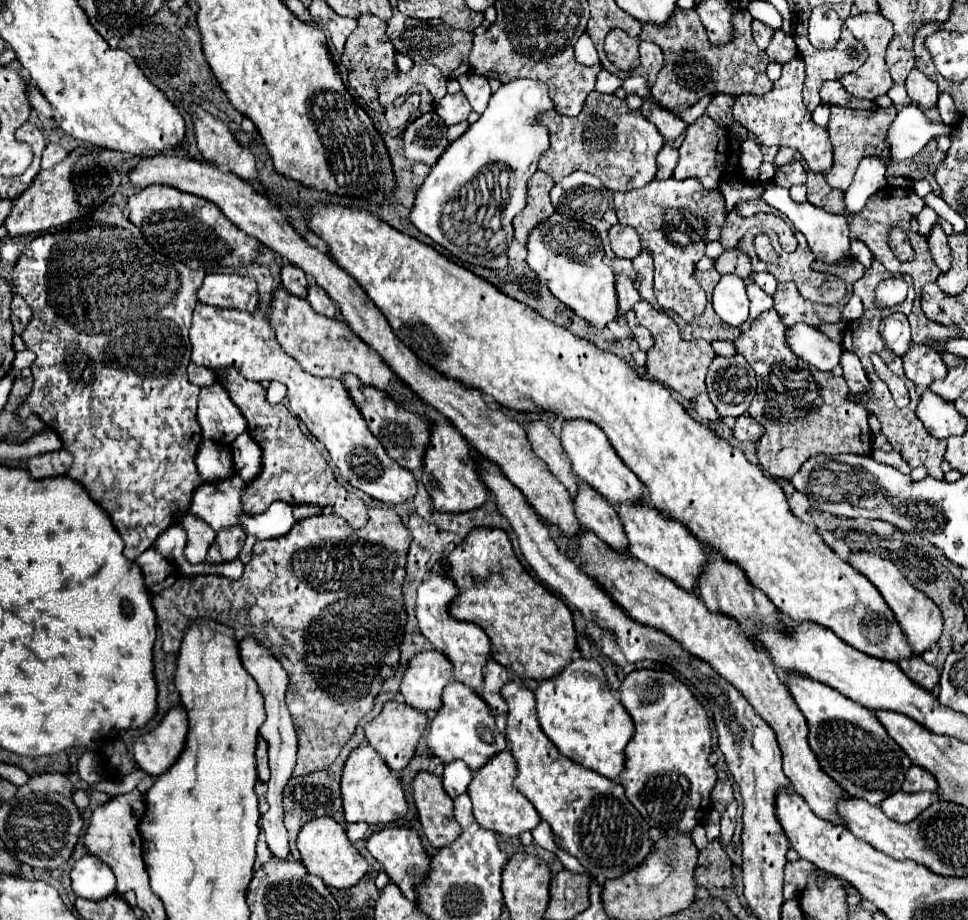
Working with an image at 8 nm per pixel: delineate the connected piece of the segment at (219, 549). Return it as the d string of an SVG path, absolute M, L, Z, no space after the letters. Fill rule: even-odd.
M238 525L228 527L228 529L222 529L216 535L216 541L212 543L206 561L208 563L228 563L228 561L236 559L238 557L238 551L244 545L244 539L246 539L246 533Z

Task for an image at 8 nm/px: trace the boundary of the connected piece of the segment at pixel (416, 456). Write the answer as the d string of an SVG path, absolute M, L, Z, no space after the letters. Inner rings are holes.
M344 375L342 379L350 391L350 397L354 399L356 407L360 409L362 417L366 419L372 435L384 445L386 453L402 467L406 467L408 471L416 471L422 465L422 457L426 453L428 447L428 437L430 437L430 429L428 429L428 421L422 419L420 415L412 415L408 409L404 409L402 405L394 403L390 399L390 395L386 395L384 391L376 391L374 387L366 387L360 383L358 377L354 375Z

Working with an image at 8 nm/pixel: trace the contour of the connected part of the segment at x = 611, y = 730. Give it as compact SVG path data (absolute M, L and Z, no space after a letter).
M576 659L560 675L542 681L542 685L536 689L536 709L538 709L538 721L542 731L558 747L562 755L570 757L574 763L580 763L582 767L588 767L608 779L616 779L624 771L626 765L624 749L634 735L634 723L626 713L626 709L622 707L616 691L608 687L604 671L594 659Z

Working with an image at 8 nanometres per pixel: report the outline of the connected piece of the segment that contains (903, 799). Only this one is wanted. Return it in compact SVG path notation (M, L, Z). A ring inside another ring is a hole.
M894 793L886 797L880 809L896 823L910 823L920 815L928 805L940 801L938 793Z

